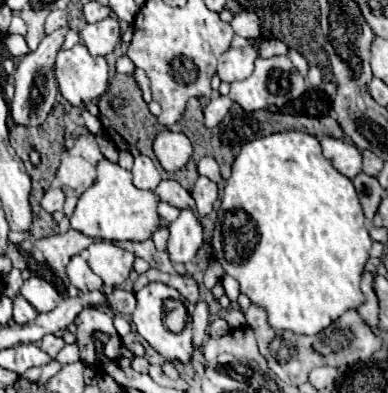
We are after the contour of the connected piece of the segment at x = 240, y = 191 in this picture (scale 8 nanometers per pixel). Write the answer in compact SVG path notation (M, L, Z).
M290 130L290 132L280 132L280 134L270 134L270 136L264 136L264 138L256 138L256 140L242 146L240 154L236 156L236 160L232 164L232 176L226 182L222 206L218 210L216 236L214 236L214 254L216 254L216 260L220 260L224 272L238 280L240 292L246 294L254 306L260 306L260 308L266 310L268 324L274 330L290 330L294 334L314 336L314 334L322 332L324 328L328 328L334 320L338 320L346 310L356 310L360 304L364 304L364 296L360 292L360 278L364 274L364 266L370 258L370 248L372 248L372 240L368 236L366 224L368 222L364 218L364 212L360 210L360 202L358 202L358 196L356 196L356 190L354 190L352 182L344 174L340 174L322 156L320 142L314 136L306 134L306 132Z

